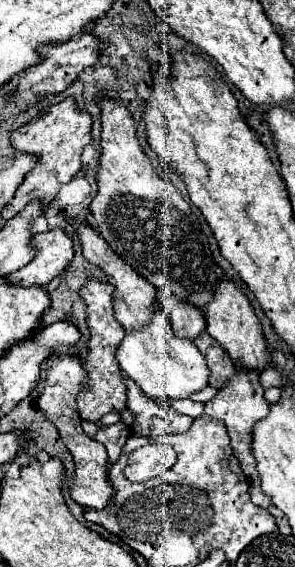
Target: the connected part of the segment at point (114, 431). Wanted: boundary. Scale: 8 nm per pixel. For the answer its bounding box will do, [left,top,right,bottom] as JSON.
[94,422,130,466]

